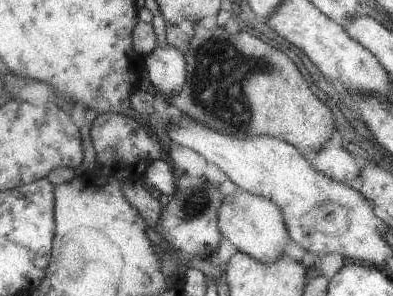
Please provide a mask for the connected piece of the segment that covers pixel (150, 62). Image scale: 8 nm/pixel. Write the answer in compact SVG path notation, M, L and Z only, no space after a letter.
M170 45L158 46L144 58L146 79L161 99L181 90L185 79L184 55Z

